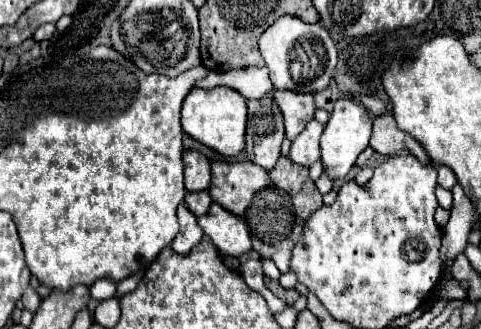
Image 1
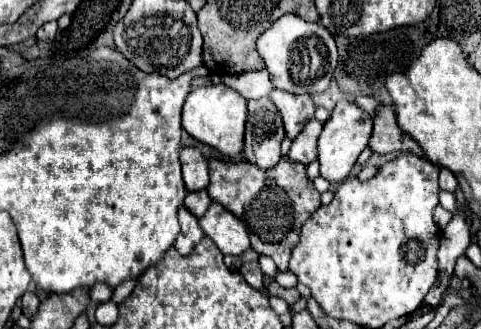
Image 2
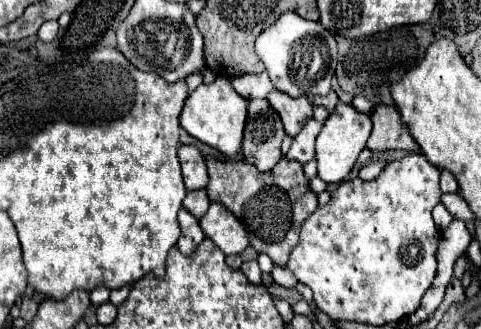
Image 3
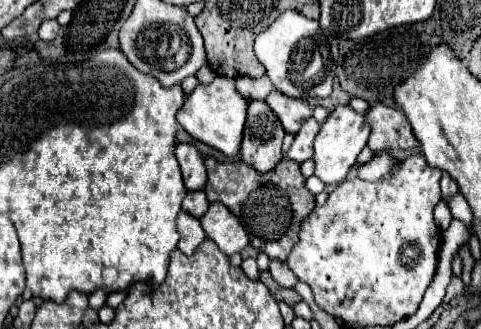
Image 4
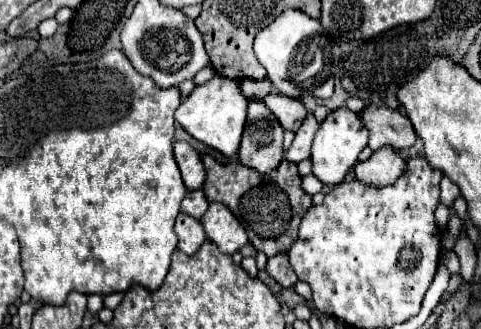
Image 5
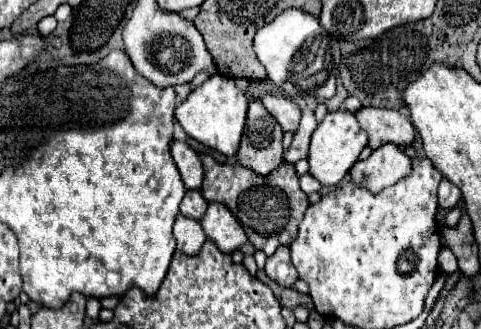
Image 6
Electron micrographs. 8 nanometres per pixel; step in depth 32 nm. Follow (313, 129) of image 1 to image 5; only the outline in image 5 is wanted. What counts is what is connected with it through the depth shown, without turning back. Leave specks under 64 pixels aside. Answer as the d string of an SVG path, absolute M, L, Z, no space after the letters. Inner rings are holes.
M308 112L306 118L302 120L302 126L296 132L296 138L294 138L290 150L284 154L284 158L288 162L300 162L300 160L308 158L310 156L310 144L312 144L316 130L318 130L318 122L316 122L314 114Z

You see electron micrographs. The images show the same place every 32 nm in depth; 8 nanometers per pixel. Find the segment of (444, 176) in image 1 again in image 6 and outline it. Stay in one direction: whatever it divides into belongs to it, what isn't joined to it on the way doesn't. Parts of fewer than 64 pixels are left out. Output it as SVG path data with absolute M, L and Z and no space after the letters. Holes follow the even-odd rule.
M444 178L440 182L440 188L438 188L438 204L440 204L440 208L452 208L452 206L456 206L460 202L460 198L462 198L460 188Z

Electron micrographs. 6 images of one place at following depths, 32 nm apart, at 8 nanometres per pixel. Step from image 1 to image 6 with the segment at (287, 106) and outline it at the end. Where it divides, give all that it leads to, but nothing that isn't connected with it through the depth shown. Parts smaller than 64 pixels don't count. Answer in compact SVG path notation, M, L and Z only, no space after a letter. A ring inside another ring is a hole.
M266 94L262 98L262 104L274 116L274 120L282 126L284 132L296 132L300 122L300 108L294 102Z

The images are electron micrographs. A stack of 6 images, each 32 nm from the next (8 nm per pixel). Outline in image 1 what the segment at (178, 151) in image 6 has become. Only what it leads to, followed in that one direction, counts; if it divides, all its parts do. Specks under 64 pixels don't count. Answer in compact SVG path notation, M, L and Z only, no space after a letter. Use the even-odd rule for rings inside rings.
M184 150L182 156L184 162L184 178L186 178L186 190L198 192L208 190L210 186L210 162L204 154L198 150Z

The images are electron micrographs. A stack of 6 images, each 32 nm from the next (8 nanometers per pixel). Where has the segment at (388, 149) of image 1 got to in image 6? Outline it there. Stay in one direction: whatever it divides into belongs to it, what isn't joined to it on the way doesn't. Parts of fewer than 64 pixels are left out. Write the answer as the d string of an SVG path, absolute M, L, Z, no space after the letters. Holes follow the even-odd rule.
M360 108L354 112L360 128L368 134L368 146L372 150L380 148L386 142L406 146L414 142L414 126L410 118L398 110L388 108Z

